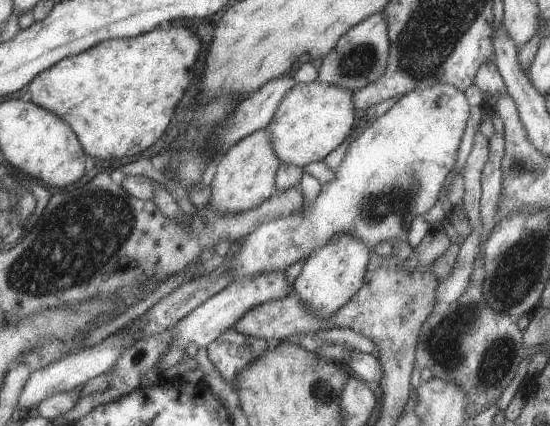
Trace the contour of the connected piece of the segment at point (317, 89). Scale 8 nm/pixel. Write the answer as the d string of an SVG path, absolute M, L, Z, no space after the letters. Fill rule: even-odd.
M319 81L295 82L279 101L268 123L269 143L280 163L302 168L309 162L321 161L347 135L353 133L358 114L353 107L352 92Z

